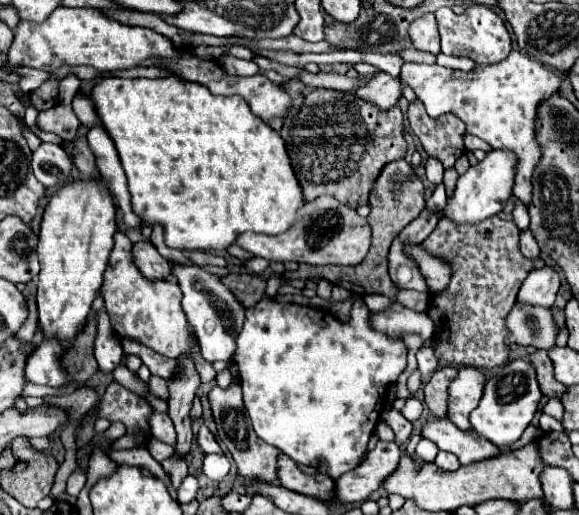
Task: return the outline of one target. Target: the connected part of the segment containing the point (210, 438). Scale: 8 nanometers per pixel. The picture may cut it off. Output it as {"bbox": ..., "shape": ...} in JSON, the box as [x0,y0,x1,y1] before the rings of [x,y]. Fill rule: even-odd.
{"bbox":[196,425,222,453],"shape":[[[202,425],[202,427],[200,427],[200,431],[198,431],[198,435],[196,435],[196,441],[198,441],[198,445],[202,447],[202,451],[204,451],[204,453],[222,453],[220,445],[216,443],[214,435],[208,431],[208,427],[206,427],[206,425]]]}

